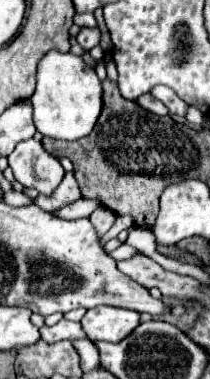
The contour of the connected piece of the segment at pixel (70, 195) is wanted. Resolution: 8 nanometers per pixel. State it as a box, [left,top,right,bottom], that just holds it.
[34,172,82,212]

